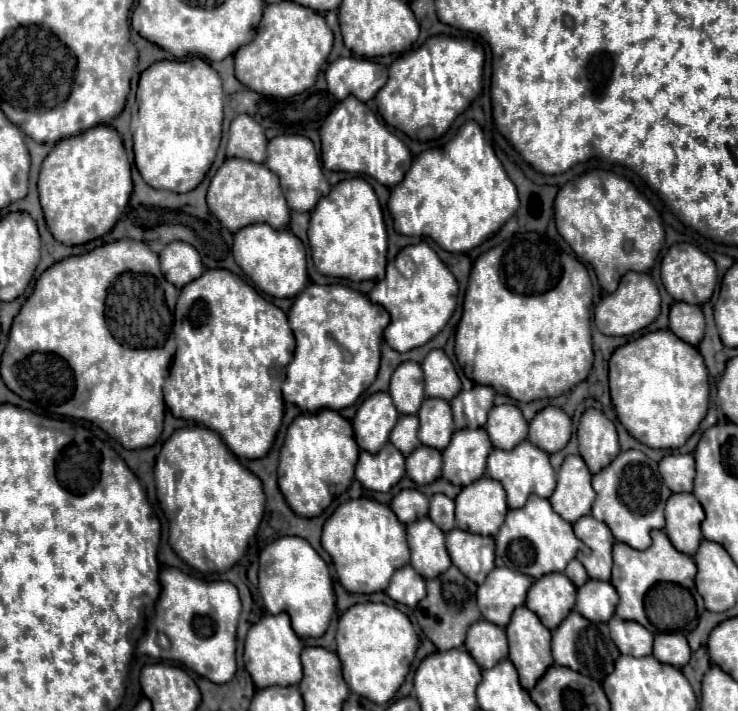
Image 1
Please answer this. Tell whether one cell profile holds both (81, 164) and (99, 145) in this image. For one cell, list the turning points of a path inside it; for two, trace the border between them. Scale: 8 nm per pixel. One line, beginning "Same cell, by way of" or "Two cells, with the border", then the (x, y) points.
Same cell, by way of (93, 156)

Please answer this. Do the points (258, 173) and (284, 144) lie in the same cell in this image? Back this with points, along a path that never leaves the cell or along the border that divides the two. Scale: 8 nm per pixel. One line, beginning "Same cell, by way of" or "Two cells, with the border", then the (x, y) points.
Two cells, with the border (264, 163), (269, 168), (269, 171), (274, 172), (277, 179), (279, 179), (280, 186), (284, 191), (285, 199), (291, 211)

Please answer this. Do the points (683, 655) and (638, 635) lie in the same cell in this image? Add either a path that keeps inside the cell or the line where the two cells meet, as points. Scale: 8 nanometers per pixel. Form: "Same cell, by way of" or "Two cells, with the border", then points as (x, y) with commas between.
Two cells, with the border (652, 655), (655, 633)

